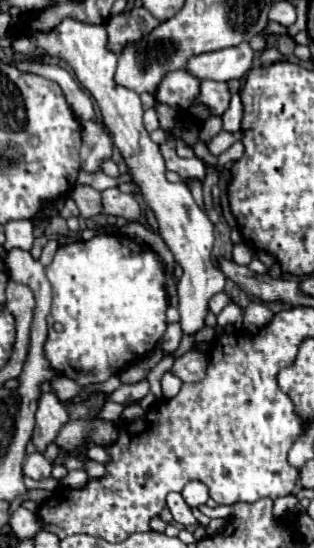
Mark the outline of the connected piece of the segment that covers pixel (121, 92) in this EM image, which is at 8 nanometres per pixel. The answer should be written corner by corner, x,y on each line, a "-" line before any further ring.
66,18
56,30
44,34
44,32
30,32
30,40
38,46
42,46
50,56
56,56
72,66
76,72
78,82
96,98
102,122
112,132
116,148
122,152
124,162
134,174
134,182
140,186
146,206
154,212
158,224
160,224
160,236
168,244
168,248
174,254
174,260
182,266
184,274
178,282
178,310
180,310
180,326
182,332
188,336
194,336
200,332
206,324
204,318
208,314
208,300
224,290
224,274
212,264
210,252
214,244
214,224
208,220
208,216
200,210
200,206
194,202
190,188
186,188
184,182
168,182
164,172
164,158
160,158
160,148
154,144
142,124
142,102
140,96
128,88
118,86
114,82
116,72
116,60
118,56
108,50
108,32
106,28
76,22
72,18

